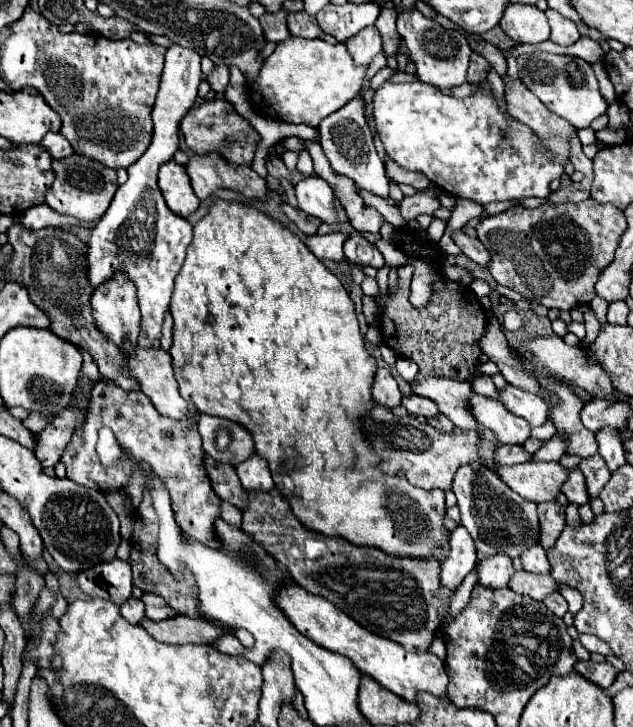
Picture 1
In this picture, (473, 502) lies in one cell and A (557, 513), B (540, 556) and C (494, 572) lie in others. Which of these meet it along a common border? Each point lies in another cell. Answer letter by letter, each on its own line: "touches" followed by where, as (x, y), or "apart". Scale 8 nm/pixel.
A: touches (537, 524)
B: touches (528, 547)
C: touches (495, 554)

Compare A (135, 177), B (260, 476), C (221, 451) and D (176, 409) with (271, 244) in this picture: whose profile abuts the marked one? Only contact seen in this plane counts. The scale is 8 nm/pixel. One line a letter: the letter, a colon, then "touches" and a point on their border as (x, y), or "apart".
A: touches (180, 269)
B: touches (268, 466)
C: touches (236, 422)
D: touches (178, 387)

